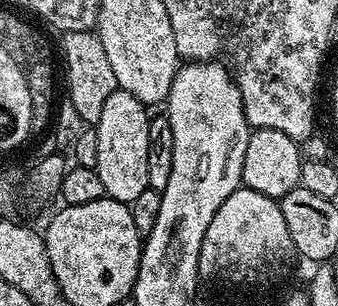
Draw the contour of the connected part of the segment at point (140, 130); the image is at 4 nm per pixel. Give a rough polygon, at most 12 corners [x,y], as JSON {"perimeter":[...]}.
{"perimeter":[[115,88],[94,122],[95,174],[129,203],[149,188],[148,106]]}

